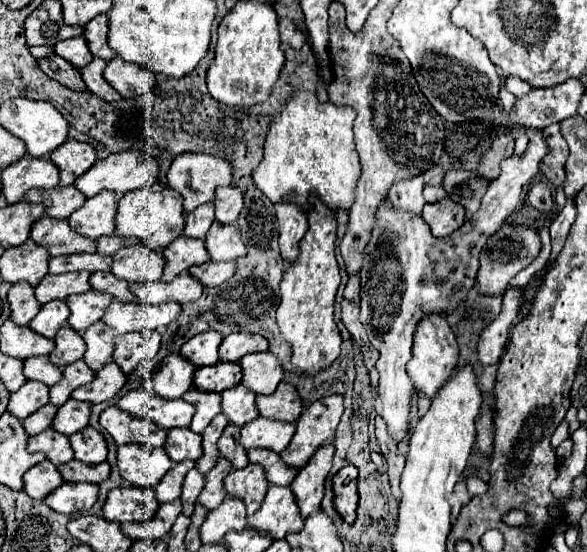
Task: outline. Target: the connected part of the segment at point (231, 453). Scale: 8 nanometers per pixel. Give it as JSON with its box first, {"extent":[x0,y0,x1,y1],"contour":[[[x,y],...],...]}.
{"extent":[217,424,249,468],"contour":[[[227,424],[223,430],[223,436],[217,442],[221,456],[225,456],[227,460],[231,460],[231,464],[235,468],[245,468],[249,464],[247,452],[239,442],[239,426],[235,424]]]}

